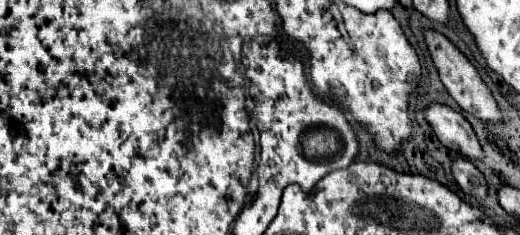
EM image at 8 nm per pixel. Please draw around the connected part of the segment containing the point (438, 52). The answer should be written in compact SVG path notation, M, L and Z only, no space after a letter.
M426 29L424 31L424 39L426 39L426 45L428 45L428 51L430 51L430 57L438 69L438 75L440 75L440 81L444 83L444 87L448 89L448 93L452 95L452 99L466 111L466 113L474 113L476 117L484 119L484 121L500 121L500 109L490 93L490 89L484 85L484 81L480 79L480 75L476 73L474 65L442 35L442 33L436 33L432 29Z

